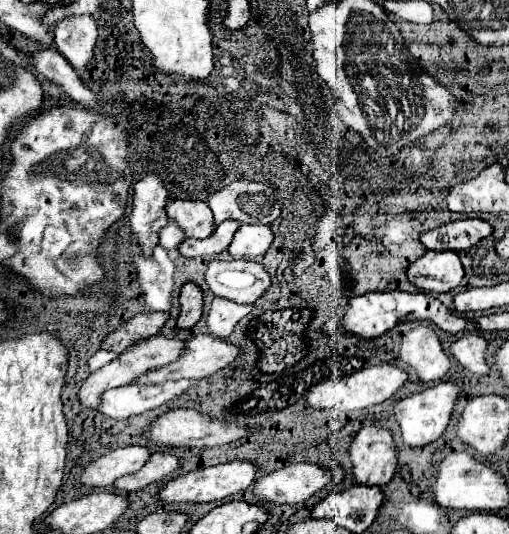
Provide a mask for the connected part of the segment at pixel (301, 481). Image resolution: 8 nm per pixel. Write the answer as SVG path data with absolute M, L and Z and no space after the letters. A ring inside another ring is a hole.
M289 464L273 474L257 478L253 492L261 502L301 504L327 484L335 480L341 482L343 478L345 470L341 466L327 470L317 464Z

